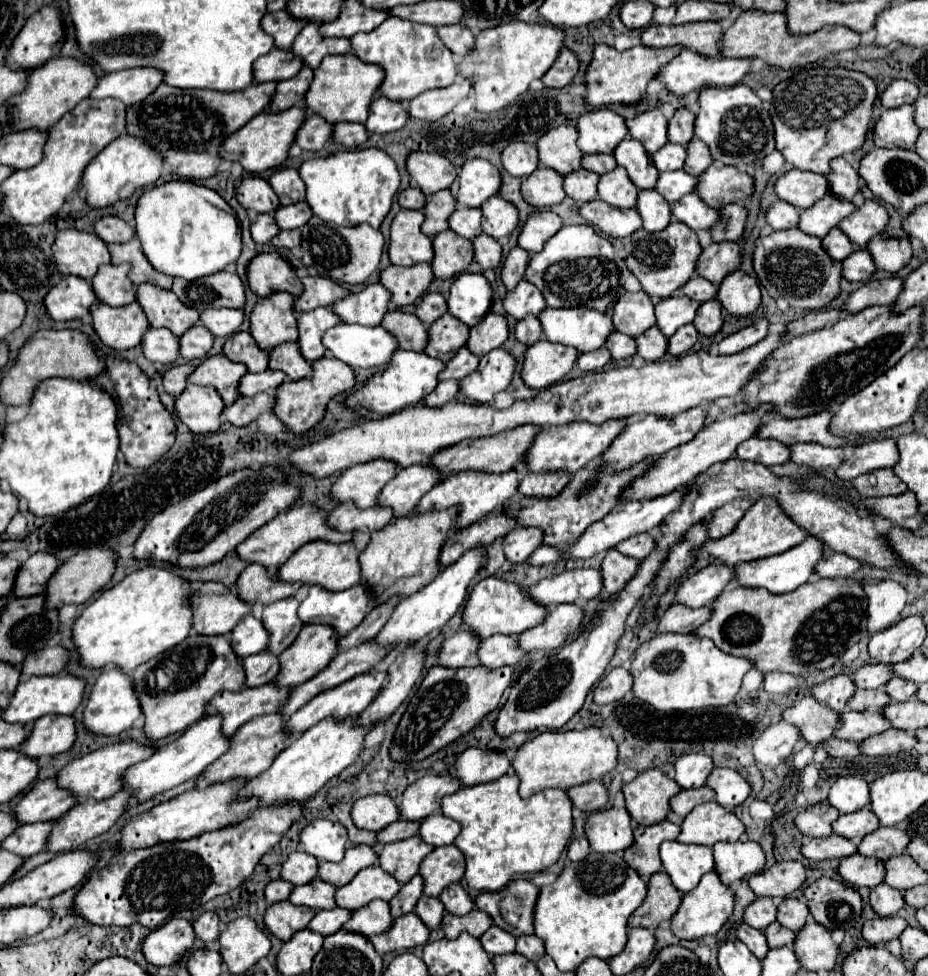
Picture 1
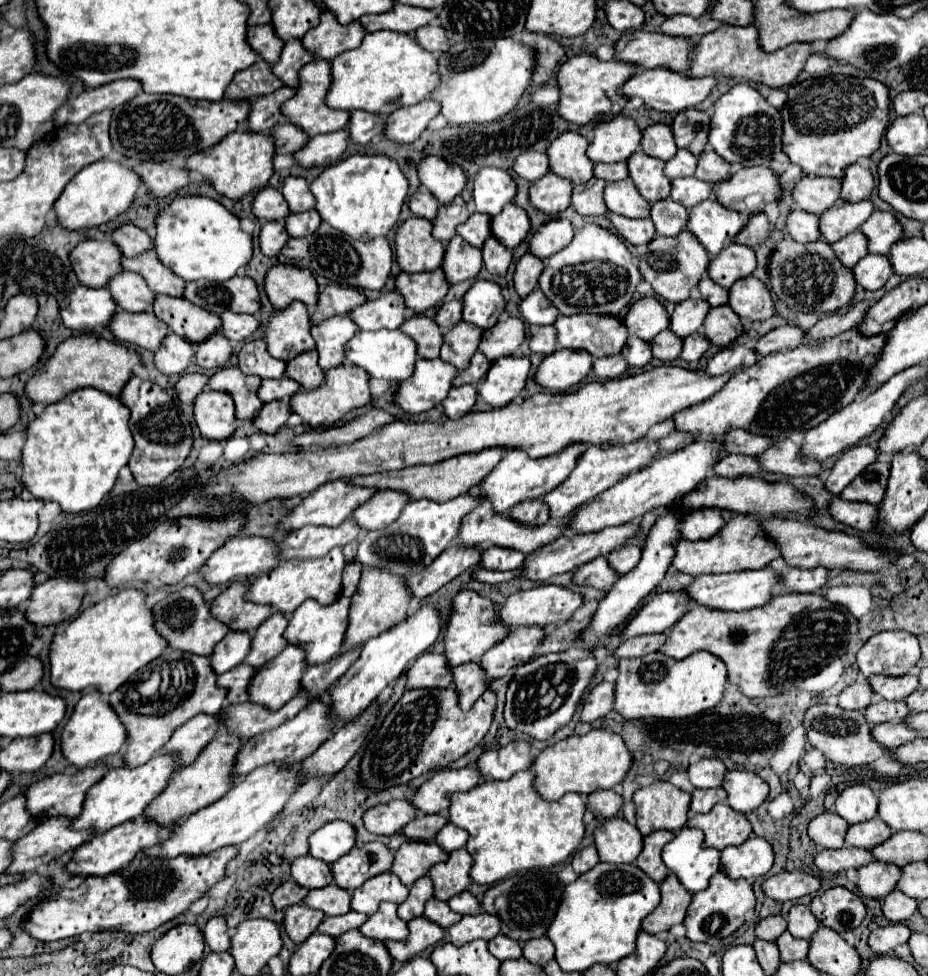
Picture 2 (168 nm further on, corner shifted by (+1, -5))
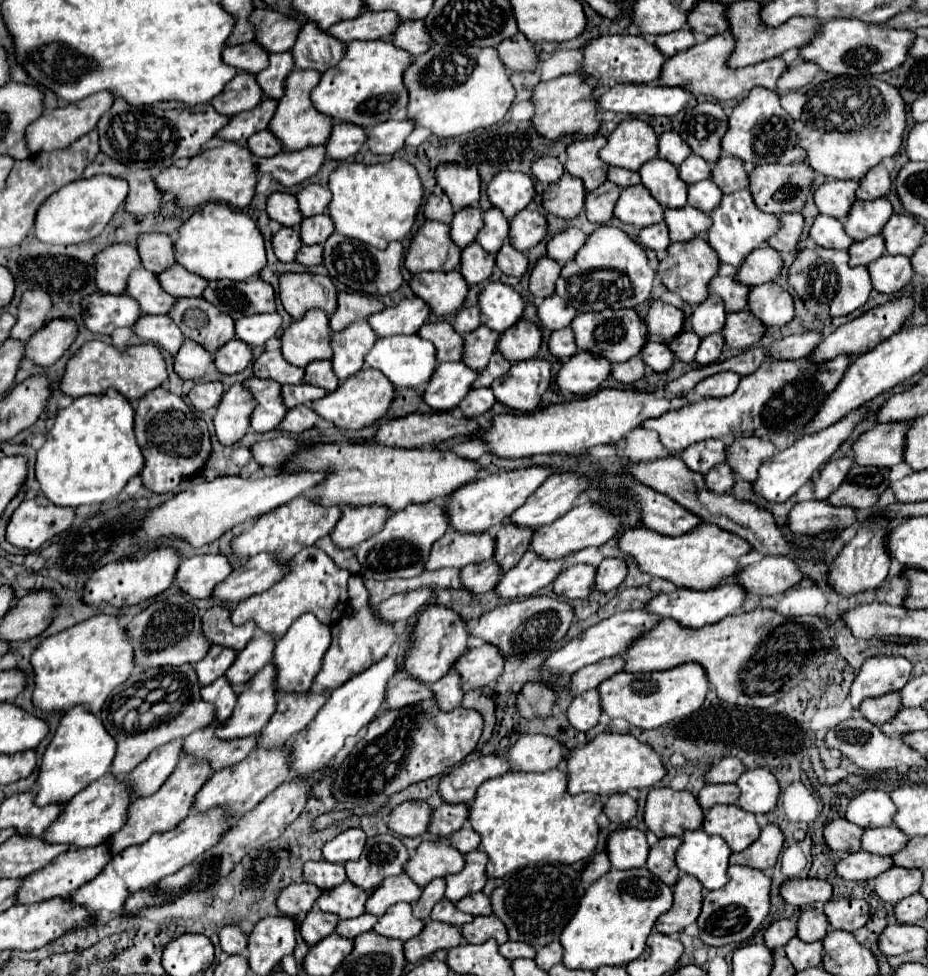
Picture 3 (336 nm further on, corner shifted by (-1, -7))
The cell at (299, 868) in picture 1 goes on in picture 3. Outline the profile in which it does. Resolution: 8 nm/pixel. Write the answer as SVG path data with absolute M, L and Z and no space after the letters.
M308 861L304 865L304 879L308 883L314 883L316 887L320 887L322 891L326 889L334 889L336 885L346 881L346 873L342 865L336 863L328 863L328 861Z

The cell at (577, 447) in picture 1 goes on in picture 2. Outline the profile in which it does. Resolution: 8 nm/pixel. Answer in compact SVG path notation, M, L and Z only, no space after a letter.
M568 445L564 453L556 453L556 457L540 457L532 459L528 453L520 449L510 449L502 457L502 461L488 473L488 477L478 485L480 489L480 499L486 499L492 503L492 511L496 513L506 513L514 505L528 501L528 499L540 499L544 493L556 489L564 477L572 471L572 465L576 465L576 457L582 453L584 445Z

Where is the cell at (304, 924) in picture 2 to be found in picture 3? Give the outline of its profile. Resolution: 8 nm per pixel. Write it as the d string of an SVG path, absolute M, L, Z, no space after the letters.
M312 909L306 913L306 917L300 923L300 935L308 945L316 945L320 939L334 933L336 923L338 923L338 915Z

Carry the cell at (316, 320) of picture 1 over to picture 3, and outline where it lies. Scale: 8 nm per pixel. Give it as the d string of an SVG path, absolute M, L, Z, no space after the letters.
M366 321L350 323L346 329L332 333L332 369L340 381L358 373L364 365L364 355L376 341L376 333Z

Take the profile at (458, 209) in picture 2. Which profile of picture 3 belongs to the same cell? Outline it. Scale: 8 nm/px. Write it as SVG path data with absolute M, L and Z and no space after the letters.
M468 205L456 211L450 223L450 239L458 247L466 247L476 239L476 233L482 229L482 211Z

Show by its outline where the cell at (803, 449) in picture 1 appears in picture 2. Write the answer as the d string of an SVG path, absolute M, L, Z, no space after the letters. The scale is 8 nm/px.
M778 439L772 449L766 449L760 457L760 469L782 475L820 475L822 467L818 461L800 461L798 447L790 439Z

